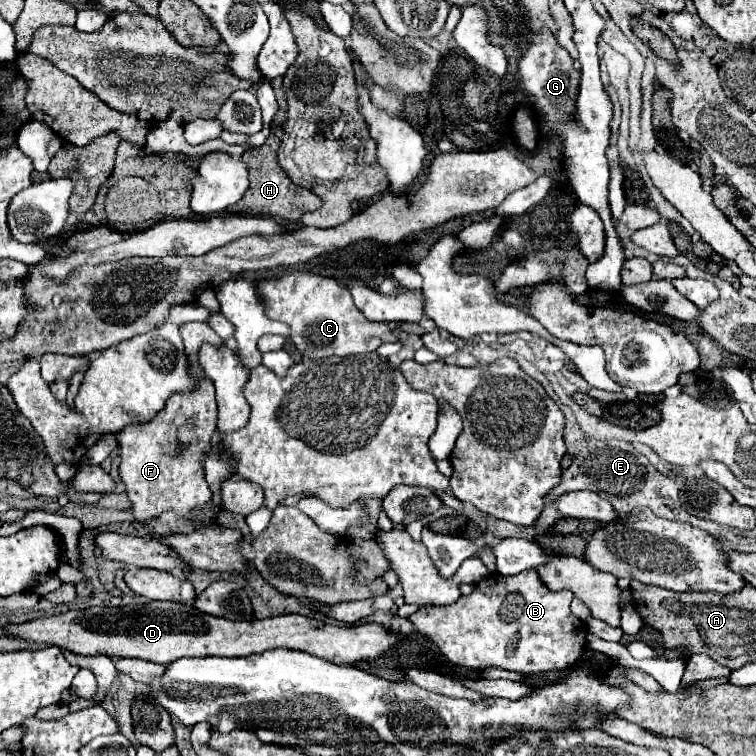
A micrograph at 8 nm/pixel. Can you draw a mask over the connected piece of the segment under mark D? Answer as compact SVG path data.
M149 602L143 606L127 604L117 608L93 606L87 610L71 610L59 616L37 618L19 626L9 624L7 632L27 642L53 644L75 654L143 658L155 664L171 664L183 656L249 656L271 648L307 652L333 664L357 664L359 660L379 658L399 642L399 636L373 622L357 626L333 626L299 614L233 622L203 614L197 608L179 602Z

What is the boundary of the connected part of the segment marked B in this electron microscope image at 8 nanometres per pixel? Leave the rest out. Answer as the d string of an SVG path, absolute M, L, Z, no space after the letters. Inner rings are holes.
M521 572L519 576L491 574L487 580L475 584L469 596L461 596L457 602L447 606L419 608L415 614L409 616L409 620L415 626L415 630L427 636L441 650L441 654L455 666L471 670L497 666L531 676L551 670L565 670L581 658L585 648L585 628L583 622L571 614L571 600L573 592L551 592L541 582L537 572Z

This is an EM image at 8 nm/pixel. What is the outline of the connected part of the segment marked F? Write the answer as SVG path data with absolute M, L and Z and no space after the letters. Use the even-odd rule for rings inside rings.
M187 322L181 326L181 336L185 342L185 352L191 362L191 372L199 378L199 388L189 394L173 394L171 400L167 400L163 412L151 420L151 424L133 424L131 428L125 428L117 442L121 446L121 466L119 474L125 482L127 496L131 502L133 516L139 524L147 524L149 520L161 516L163 512L175 512L181 520L189 522L207 522L215 520L219 510L201 510L195 512L195 508L207 506L211 502L211 490L203 474L201 458L211 448L213 434L217 430L217 404L215 404L215 388L213 382L203 376L203 370L195 364L195 352L199 352L199 346L209 344L223 344L223 340L207 328L207 322ZM193 424L193 450L183 450L177 454L177 428Z

